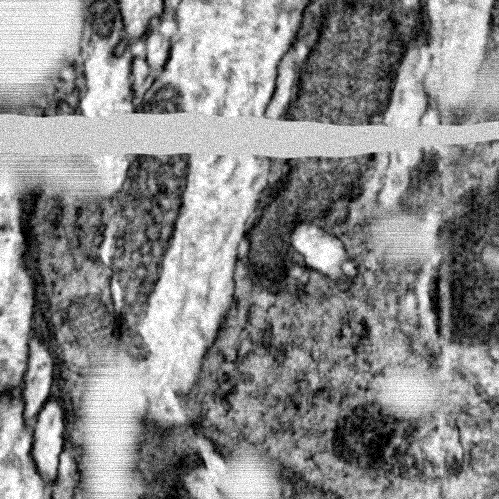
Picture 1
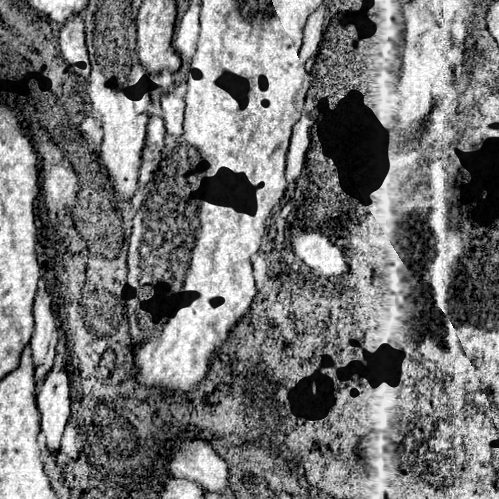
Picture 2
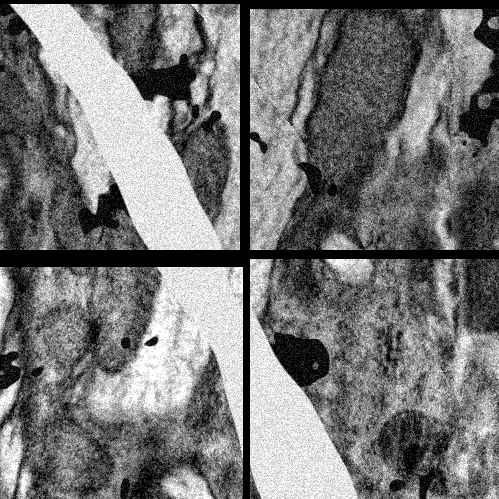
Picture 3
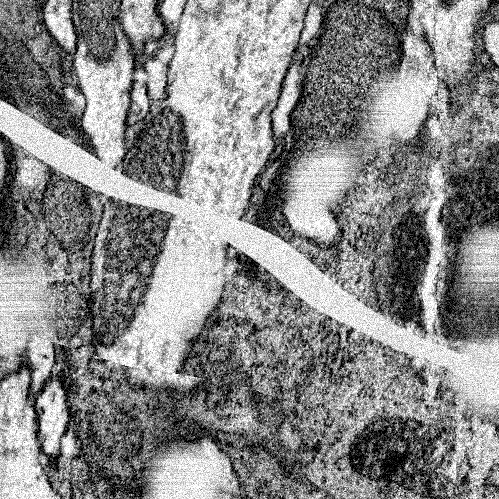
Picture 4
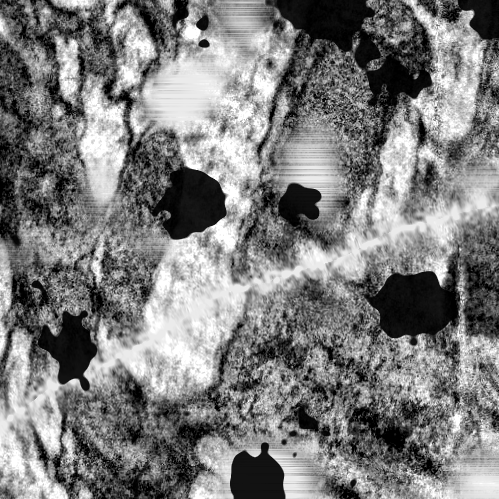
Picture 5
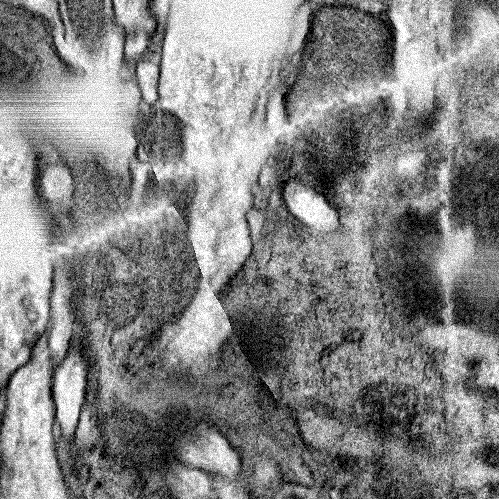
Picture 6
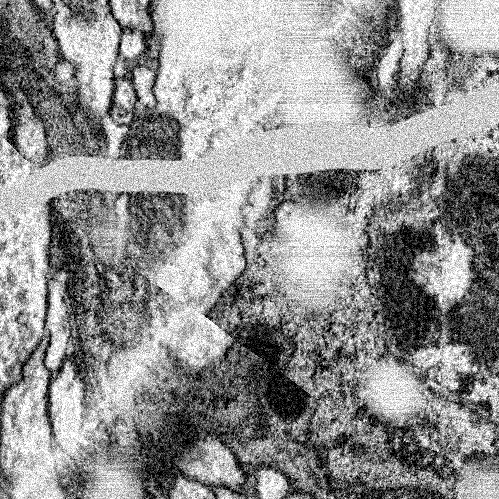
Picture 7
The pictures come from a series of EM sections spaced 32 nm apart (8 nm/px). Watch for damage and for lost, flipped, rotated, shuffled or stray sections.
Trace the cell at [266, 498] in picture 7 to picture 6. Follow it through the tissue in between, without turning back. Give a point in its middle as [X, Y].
[265, 472]

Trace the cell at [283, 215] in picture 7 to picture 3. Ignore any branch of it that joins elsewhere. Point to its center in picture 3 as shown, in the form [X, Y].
[355, 265]

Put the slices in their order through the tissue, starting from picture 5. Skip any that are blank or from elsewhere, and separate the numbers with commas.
5, 1, 3, 4, 2, 6, 7

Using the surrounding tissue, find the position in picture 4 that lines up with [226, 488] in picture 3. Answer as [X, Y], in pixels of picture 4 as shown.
[253, 464]

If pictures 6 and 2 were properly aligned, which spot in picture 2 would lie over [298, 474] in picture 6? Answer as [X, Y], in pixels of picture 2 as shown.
[283, 482]

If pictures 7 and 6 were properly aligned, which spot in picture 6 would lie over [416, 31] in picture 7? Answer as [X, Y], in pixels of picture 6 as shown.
[412, 63]

